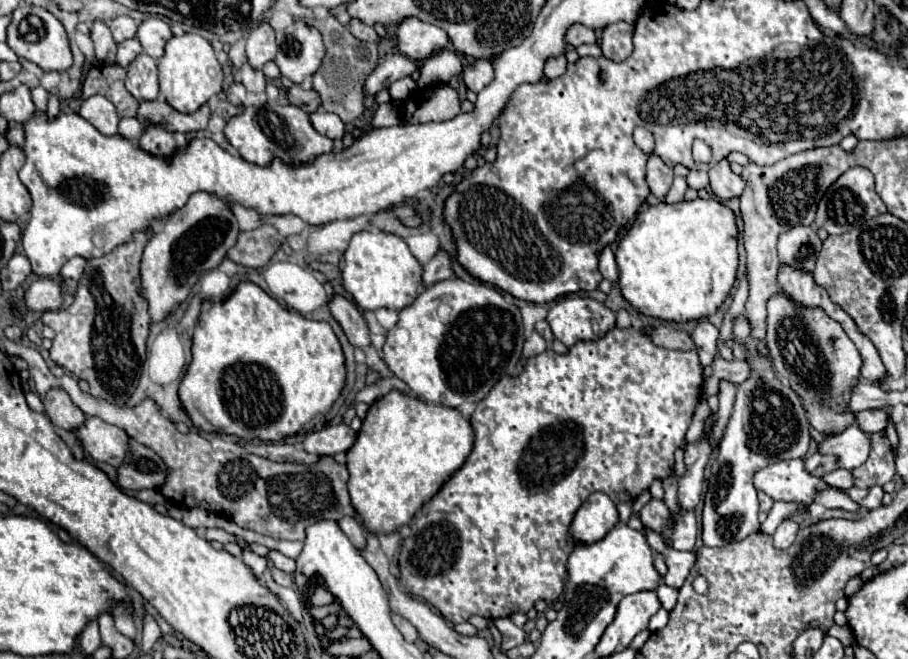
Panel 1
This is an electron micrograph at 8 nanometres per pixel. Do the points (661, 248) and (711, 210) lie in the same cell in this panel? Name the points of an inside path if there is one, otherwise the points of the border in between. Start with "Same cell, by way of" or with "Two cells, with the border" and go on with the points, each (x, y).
Same cell, by way of (686, 226)

